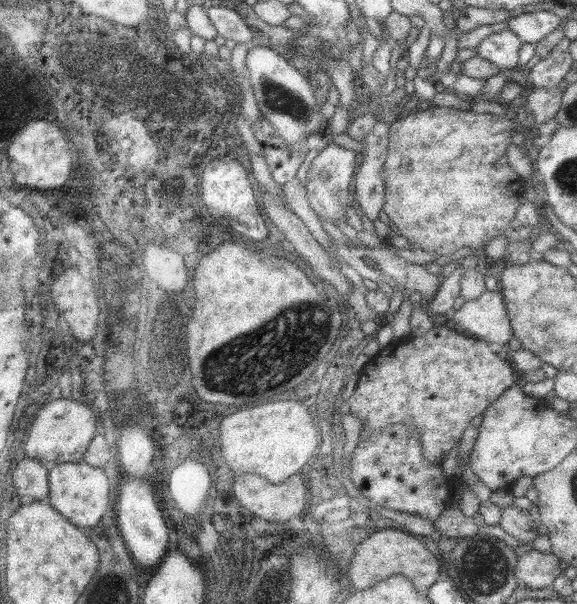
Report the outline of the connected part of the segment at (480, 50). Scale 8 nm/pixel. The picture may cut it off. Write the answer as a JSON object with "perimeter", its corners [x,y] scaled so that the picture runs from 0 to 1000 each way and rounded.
{"perimeter":[[[879,45],[839,61],[823,79],[827,93],[884,118],[896,109],[898,84],[905,71]]]}

